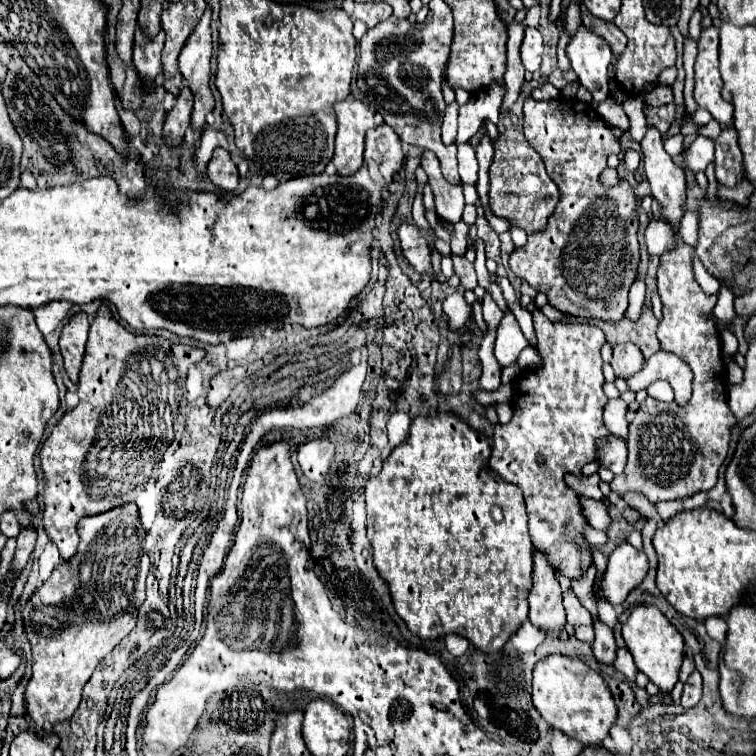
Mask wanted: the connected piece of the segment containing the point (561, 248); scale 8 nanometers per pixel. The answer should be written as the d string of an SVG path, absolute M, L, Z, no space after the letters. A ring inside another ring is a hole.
M527 98L523 106L523 134L535 152L543 158L547 174L561 190L561 200L555 214L549 218L547 230L529 236L527 244L513 250L509 256L509 268L515 276L525 280L537 292L547 294L549 304L567 316L595 318L605 322L619 322L627 310L627 294L637 278L639 268L639 216L637 198L631 184L625 178L611 188L601 184L601 172L607 168L609 154L619 154L619 138L611 128L597 116L591 104L583 104L577 98L557 98L557 100L535 100Z

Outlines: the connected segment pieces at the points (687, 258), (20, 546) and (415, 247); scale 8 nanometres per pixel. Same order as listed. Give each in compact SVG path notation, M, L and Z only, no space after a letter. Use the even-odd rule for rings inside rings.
M677 234L675 252L661 256L657 280L659 280L659 296L663 300L663 318L657 326L657 338L659 338L661 350L671 352L689 364L693 372L693 396L685 406L679 406L677 402L663 404L663 406L651 406L651 404L639 406L635 420L629 424L629 436L627 436L629 458L627 458L625 472L621 476L615 476L611 482L611 492L615 492L617 496L625 496L627 492L637 492L637 494L643 494L651 502L661 502L661 500L687 498L695 492L709 492L717 482L721 462L725 460L727 450L729 450L731 426L737 420L731 414L727 396L725 396L727 372L725 372L725 362L721 356L721 338L717 334L715 324L707 318L707 314L713 312L717 296L709 296L701 292L693 276L691 254L693 254L693 248L685 244Z
M27 528L21 530L21 534L17 536L17 552L15 552L15 560L13 560L13 568L7 574L7 578L15 572L15 570L23 570L23 566L27 564L33 548L35 548L35 540L37 540L37 532L35 528Z
M401 224L397 228L397 236L401 242L401 252L407 258L407 262L415 268L415 272L419 274L429 274L433 280L445 284L447 278L443 276L443 272L435 272L431 266L431 256L429 256L429 240L425 238L425 234L411 224Z

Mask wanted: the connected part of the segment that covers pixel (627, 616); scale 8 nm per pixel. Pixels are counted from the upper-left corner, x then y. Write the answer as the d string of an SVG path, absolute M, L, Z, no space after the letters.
M631 606L623 610L619 616L621 622L621 634L627 644L627 650L631 652L635 666L639 672L643 672L655 686L659 686L661 692L671 692L671 688L677 682L679 668L683 662L683 636L677 632L677 628L657 610L657 606Z

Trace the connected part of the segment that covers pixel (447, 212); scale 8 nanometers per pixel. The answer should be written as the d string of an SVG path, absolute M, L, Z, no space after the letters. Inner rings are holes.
M431 150L423 152L421 158L421 166L427 174L427 184L433 190L435 196L435 210L441 218L449 220L449 222L459 222L461 214L463 214L463 191L460 186L447 184L447 180L441 176L441 168L439 168L439 160Z

